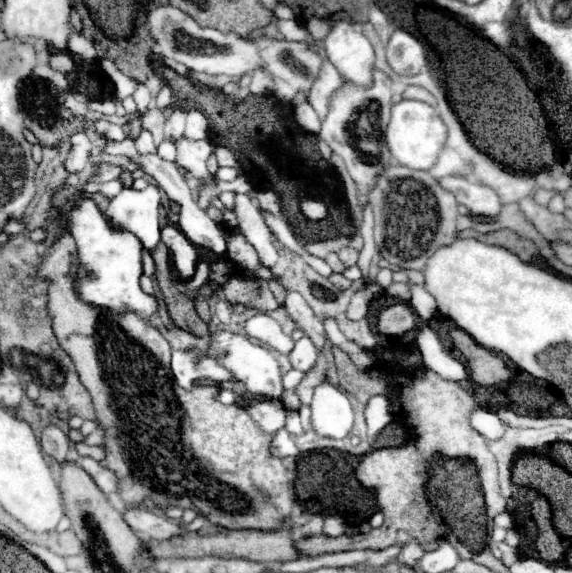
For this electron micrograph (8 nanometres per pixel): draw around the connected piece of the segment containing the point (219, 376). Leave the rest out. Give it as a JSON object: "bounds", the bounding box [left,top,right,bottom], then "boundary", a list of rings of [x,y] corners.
{"bounds":[170,351,228,389],"boundary":[[[174,351],[170,367],[176,383],[184,389],[192,389],[194,381],[202,377],[216,381],[228,379],[228,371],[222,365],[218,365],[214,359],[206,357],[204,353],[198,355],[196,351]]]}

